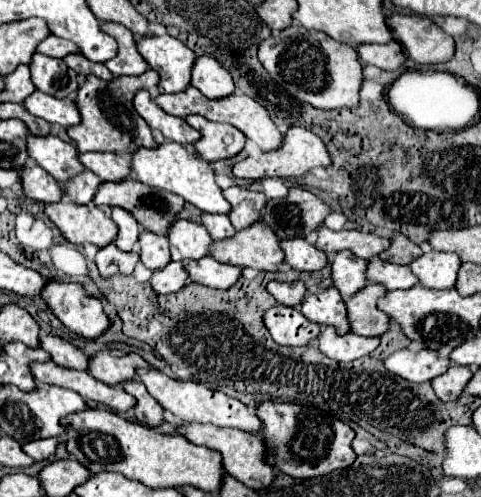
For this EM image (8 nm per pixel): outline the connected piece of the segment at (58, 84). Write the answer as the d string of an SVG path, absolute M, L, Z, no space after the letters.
M35 54L35 58L31 58L29 70L35 88L55 98L67 98L79 86L77 74L59 58Z

